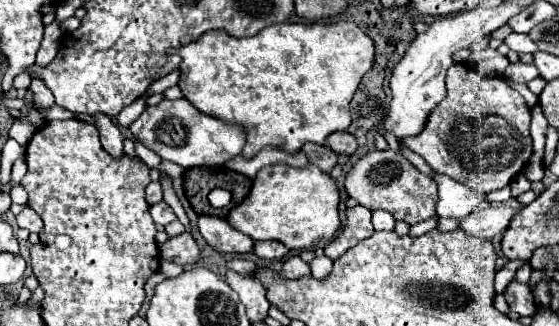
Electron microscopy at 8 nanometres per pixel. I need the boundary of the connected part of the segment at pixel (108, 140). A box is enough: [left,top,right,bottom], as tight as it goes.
[92,113,124,157]

